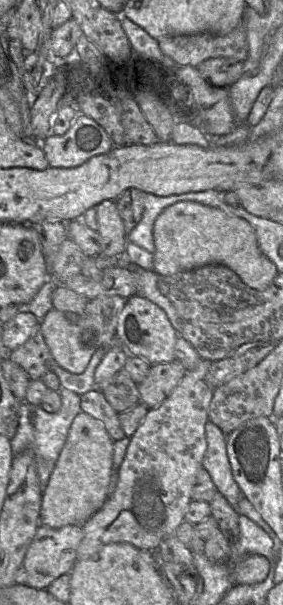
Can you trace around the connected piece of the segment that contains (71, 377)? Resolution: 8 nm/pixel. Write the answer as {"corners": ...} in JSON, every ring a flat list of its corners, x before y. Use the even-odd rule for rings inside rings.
{"corners":[[106,347,98,348,93,353,85,371,80,374,74,374,65,370,53,359,52,372,58,376,61,384,60,388,66,388,80,396,88,391,96,389,94,373,107,352,108,348]]}

